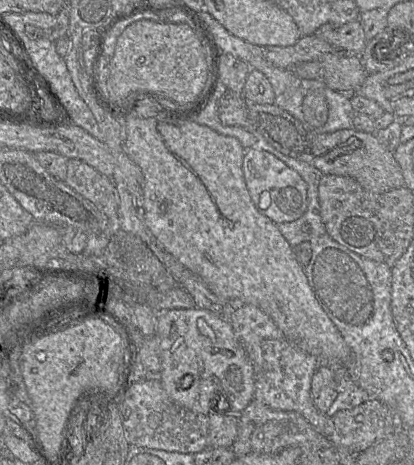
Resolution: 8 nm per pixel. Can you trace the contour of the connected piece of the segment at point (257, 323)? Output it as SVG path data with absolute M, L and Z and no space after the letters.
M243 305L234 311L230 324L234 336L244 348L254 370L254 399L266 406L301 414L318 432L332 442L330 414L322 413L314 405L311 380L321 362L291 344L273 320L253 305Z

